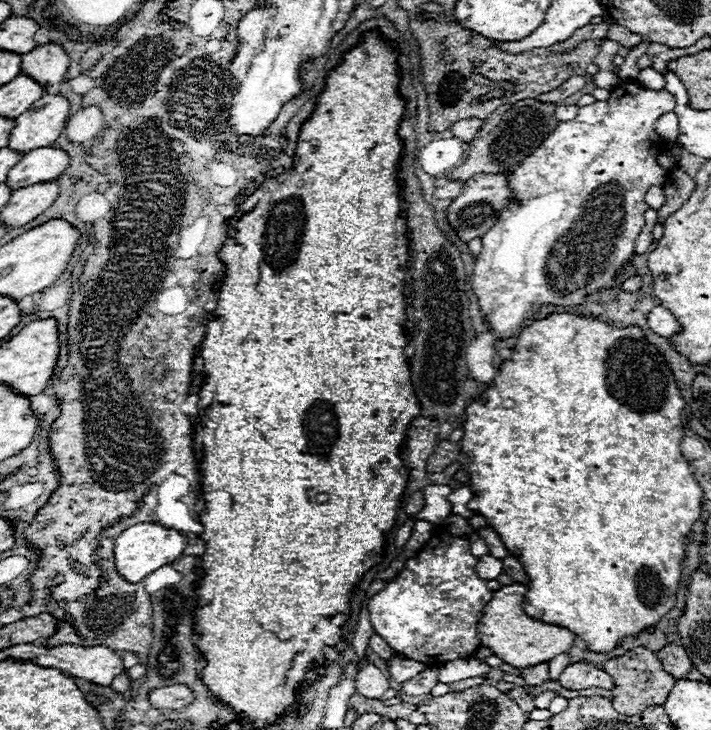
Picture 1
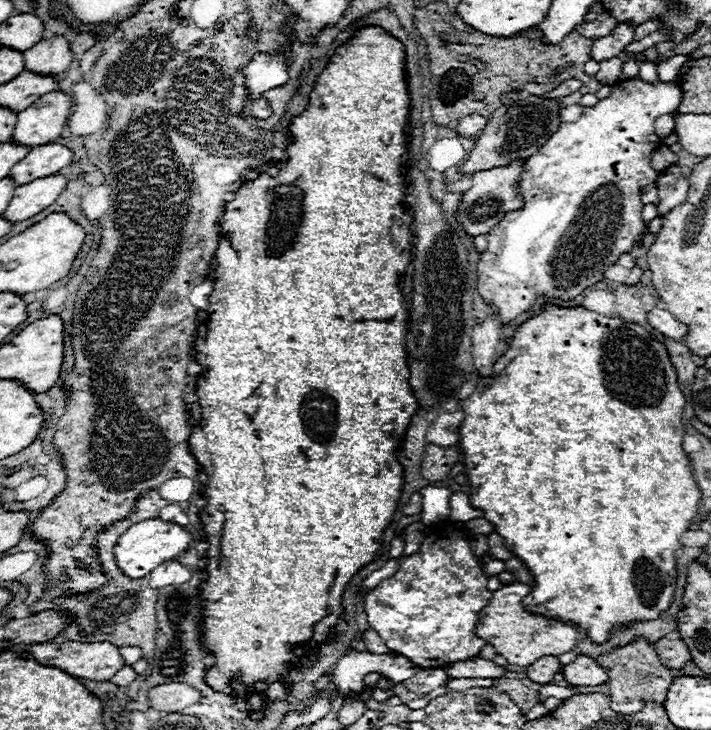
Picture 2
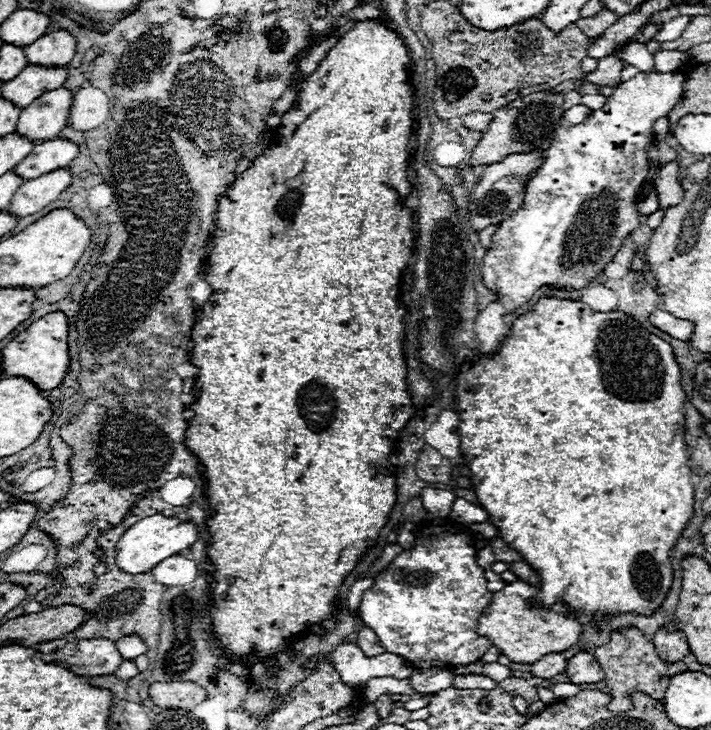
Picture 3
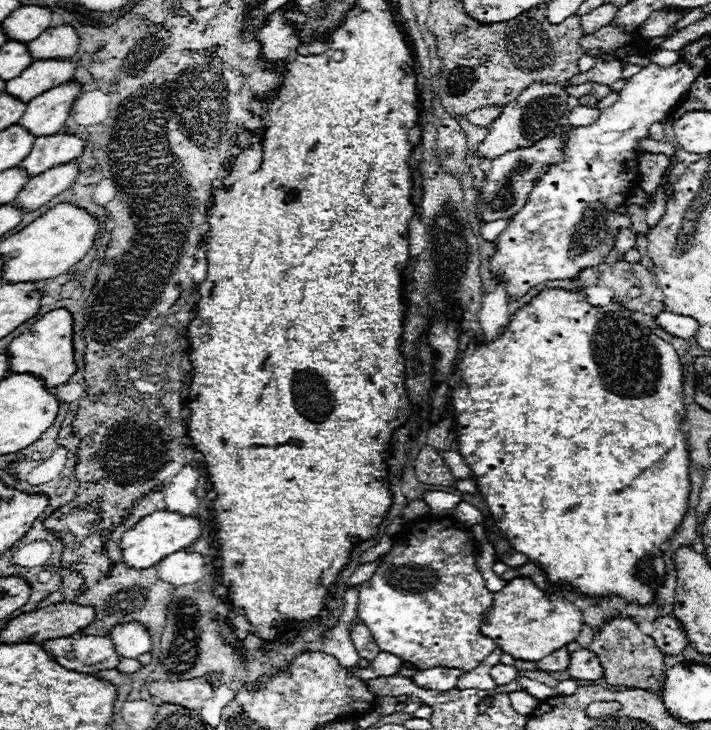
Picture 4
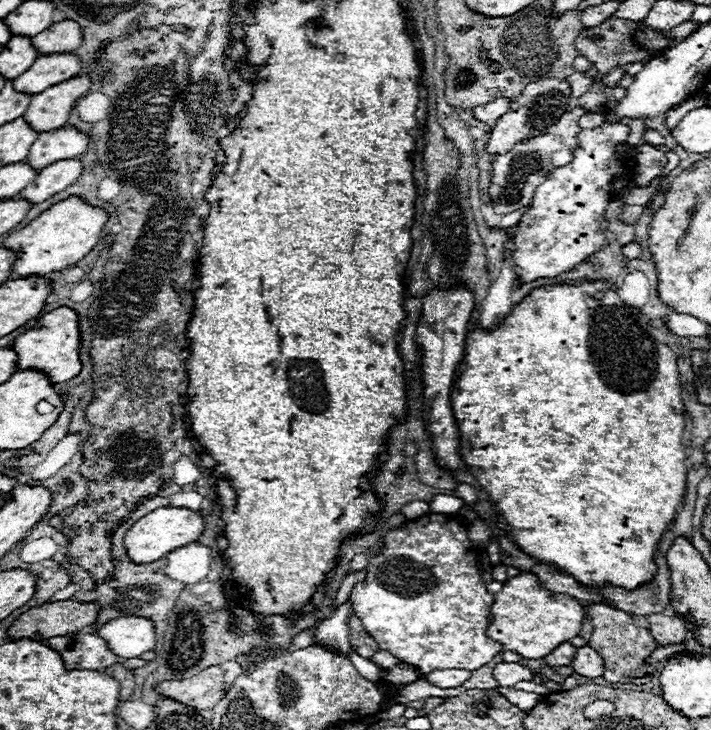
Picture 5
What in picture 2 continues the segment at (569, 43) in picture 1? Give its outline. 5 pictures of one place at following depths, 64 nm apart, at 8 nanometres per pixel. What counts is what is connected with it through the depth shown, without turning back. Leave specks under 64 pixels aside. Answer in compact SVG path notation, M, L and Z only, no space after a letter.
M602 12L600 16L598 16L598 20L596 22L586 22L586 24L580 24L578 28L576 28L576 32L580 34L580 36L586 36L586 38L604 38L604 36L608 36L612 30L616 28L616 20L614 20L614 16L610 16L608 12Z

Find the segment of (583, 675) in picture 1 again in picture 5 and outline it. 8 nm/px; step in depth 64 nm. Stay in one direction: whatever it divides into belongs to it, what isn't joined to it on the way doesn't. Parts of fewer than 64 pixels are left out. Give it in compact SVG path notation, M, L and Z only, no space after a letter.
M590 646L578 648L570 666L572 666L574 674L586 676L586 678L598 678L598 676L604 674L602 656L594 648L590 648Z

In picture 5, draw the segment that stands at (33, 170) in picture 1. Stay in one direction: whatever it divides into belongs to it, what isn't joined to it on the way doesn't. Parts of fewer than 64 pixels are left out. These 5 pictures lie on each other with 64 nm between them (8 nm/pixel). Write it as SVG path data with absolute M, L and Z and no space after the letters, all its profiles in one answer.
M60 128L54 132L38 134L26 162L40 172L42 168L58 160L78 158L86 150L88 150L88 136L80 134L76 128Z

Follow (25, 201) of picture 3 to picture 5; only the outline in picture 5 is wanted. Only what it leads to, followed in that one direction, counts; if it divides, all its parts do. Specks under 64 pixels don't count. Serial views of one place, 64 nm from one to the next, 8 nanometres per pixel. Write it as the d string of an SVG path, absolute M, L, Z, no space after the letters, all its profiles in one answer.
M80 160L56 162L48 168L44 168L42 172L38 172L36 178L32 180L32 184L28 184L18 194L18 198L28 200L30 204L40 204L40 202L52 198L54 194L66 190L74 180L78 180L80 174L82 174Z

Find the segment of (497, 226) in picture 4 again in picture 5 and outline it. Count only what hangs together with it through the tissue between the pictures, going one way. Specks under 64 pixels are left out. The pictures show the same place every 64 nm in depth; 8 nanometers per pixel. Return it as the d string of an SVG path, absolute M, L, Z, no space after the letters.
M520 208L520 210L516 210L516 212L510 212L510 214L502 216L502 220L500 220L498 228L508 230L508 228L512 228L514 224L518 224L518 220L520 220L520 214L522 214L522 212L526 212L526 208Z

